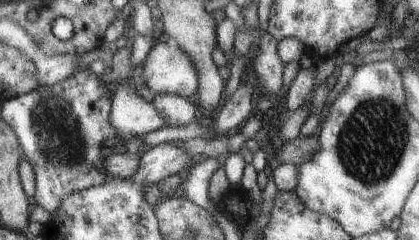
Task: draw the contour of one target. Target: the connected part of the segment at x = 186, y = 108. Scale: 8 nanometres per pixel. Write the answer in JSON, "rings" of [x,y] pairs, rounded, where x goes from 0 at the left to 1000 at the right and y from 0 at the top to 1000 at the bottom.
{"rings":[[[370,388],[363,429],[375,467],[396,500],[396,525],[442,525],[465,500],[463,425],[415,392]]]}

